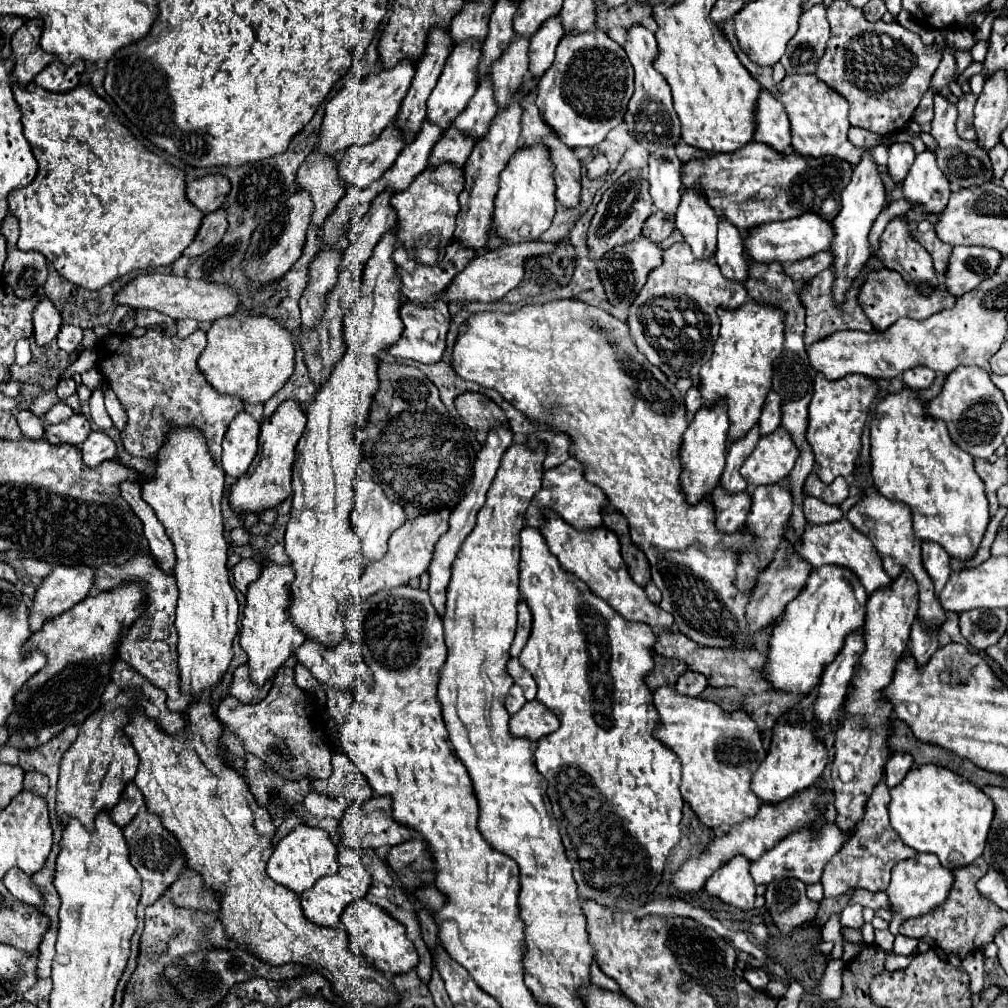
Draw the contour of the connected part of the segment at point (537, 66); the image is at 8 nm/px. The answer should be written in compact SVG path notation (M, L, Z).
M560 16L548 18L546 24L530 38L530 74L532 76L542 76L554 60L554 52L558 42L564 36L564 26Z

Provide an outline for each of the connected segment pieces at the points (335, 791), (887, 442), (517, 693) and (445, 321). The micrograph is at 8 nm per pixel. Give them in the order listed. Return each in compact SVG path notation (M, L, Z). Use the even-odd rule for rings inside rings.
M334 754L334 772L328 780L312 782L312 790L328 796L344 796L348 800L370 800L374 796L368 780L352 764L346 754Z
M904 388L902 392L890 394L876 406L876 418L870 422L872 478L874 478L874 488L878 494L886 496L888 500L902 502L910 508L912 520L914 520L912 524L914 536L920 540L932 540L932 542L922 542L922 562L936 586L936 596L940 596L940 592L944 590L952 574L950 558L966 562L976 556L982 544L982 538L986 534L990 514L988 514L988 500L984 496L982 480L974 470L974 458L952 442L944 422L936 422L928 414L924 414L924 406L926 402L918 400L916 394L908 388Z
M514 684L512 690L510 690L508 696L506 696L506 710L508 710L510 714L516 714L524 704L526 704L524 690L522 690L518 684Z
M434 300L434 302L426 302L426 304L410 304L410 302L404 302L402 308L400 308L400 316L402 316L402 322L404 322L404 332L402 332L402 338L390 346L390 354L398 360L416 360L416 362L422 362L422 364L434 364L442 358L444 350L446 350L446 334L448 334L448 328L450 328L450 314L448 314L448 304L444 300ZM428 328L436 328L438 330L438 342L426 342L424 340L424 332Z

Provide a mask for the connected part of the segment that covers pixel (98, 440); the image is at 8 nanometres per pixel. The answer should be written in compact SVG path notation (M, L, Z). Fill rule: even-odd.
M92 432L82 444L82 458L86 466L98 466L116 456L116 444L104 432Z

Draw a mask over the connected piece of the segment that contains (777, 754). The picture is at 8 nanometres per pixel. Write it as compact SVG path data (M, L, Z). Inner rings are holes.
M776 722L768 756L764 758L764 762L752 776L752 790L764 802L776 804L776 802L786 800L786 798L794 796L796 792L812 786L824 772L826 764L828 764L828 748L822 740L818 740L814 736L812 728L796 726L790 722Z

